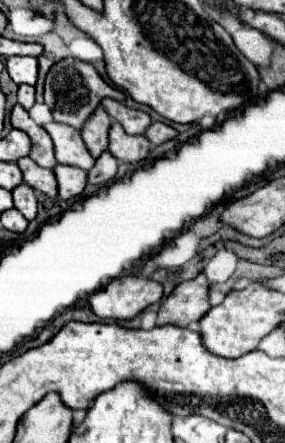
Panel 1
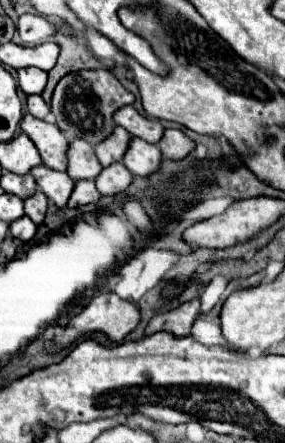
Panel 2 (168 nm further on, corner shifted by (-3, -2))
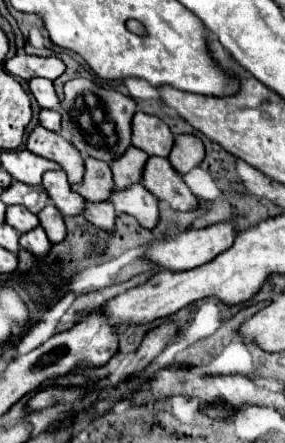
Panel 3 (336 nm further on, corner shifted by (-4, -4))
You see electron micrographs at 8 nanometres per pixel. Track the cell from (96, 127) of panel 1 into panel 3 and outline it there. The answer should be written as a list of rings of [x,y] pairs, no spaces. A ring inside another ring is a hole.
[[[131,146],[127,152],[113,162],[113,180],[119,190],[129,188],[131,184],[141,184],[141,172],[145,168],[145,160],[149,160],[147,152],[141,152],[139,148]]]

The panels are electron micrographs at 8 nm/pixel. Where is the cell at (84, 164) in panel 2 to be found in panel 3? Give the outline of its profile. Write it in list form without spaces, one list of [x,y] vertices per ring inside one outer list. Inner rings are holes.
[[[85,160],[85,180],[83,184],[73,184],[73,192],[81,194],[87,202],[101,202],[109,200],[111,192],[115,190],[113,174],[109,172],[109,166],[101,160]]]

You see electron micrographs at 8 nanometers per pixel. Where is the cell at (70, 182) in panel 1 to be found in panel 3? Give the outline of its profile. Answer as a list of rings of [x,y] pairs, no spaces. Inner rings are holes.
[[[101,202],[101,204],[87,204],[83,216],[95,224],[97,228],[105,230],[107,234],[115,232],[115,218],[117,218],[117,210],[113,208],[111,202]]]

